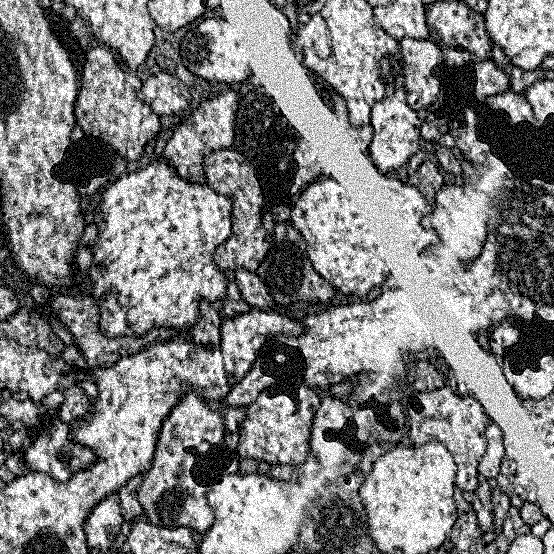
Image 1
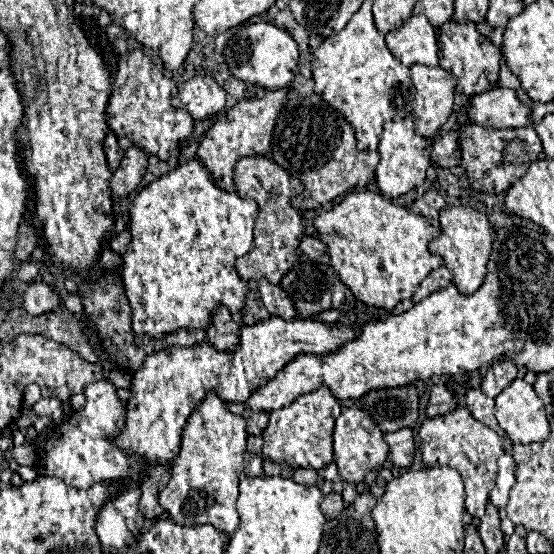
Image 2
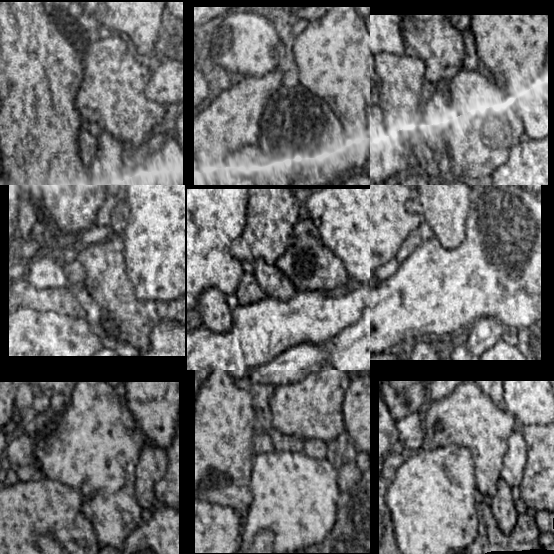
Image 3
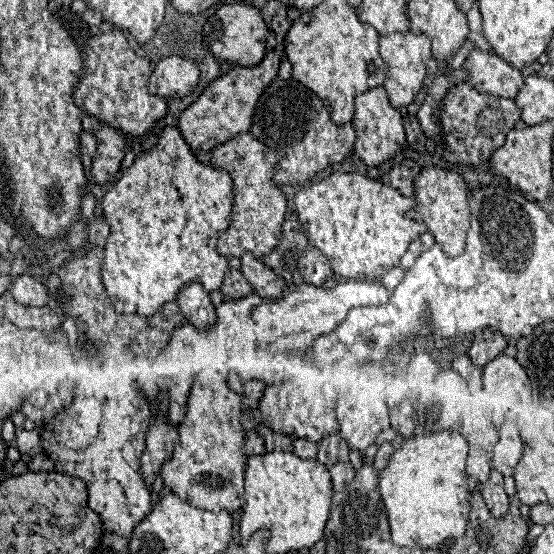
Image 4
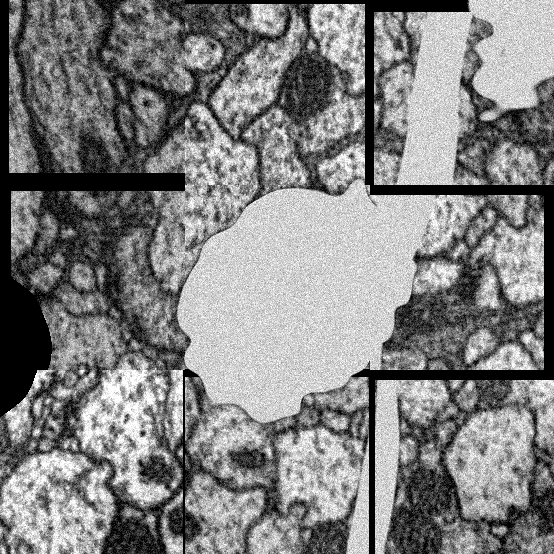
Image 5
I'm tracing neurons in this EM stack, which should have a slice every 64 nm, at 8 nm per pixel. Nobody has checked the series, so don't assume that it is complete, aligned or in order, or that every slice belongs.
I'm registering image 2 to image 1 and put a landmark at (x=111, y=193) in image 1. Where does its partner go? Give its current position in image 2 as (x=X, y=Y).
(x=141, y=197)

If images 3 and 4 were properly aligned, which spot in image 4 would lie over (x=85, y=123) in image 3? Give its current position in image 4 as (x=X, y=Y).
(x=86, y=120)

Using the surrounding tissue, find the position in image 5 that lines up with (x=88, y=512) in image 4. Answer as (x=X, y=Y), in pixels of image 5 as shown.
(x=111, y=488)

